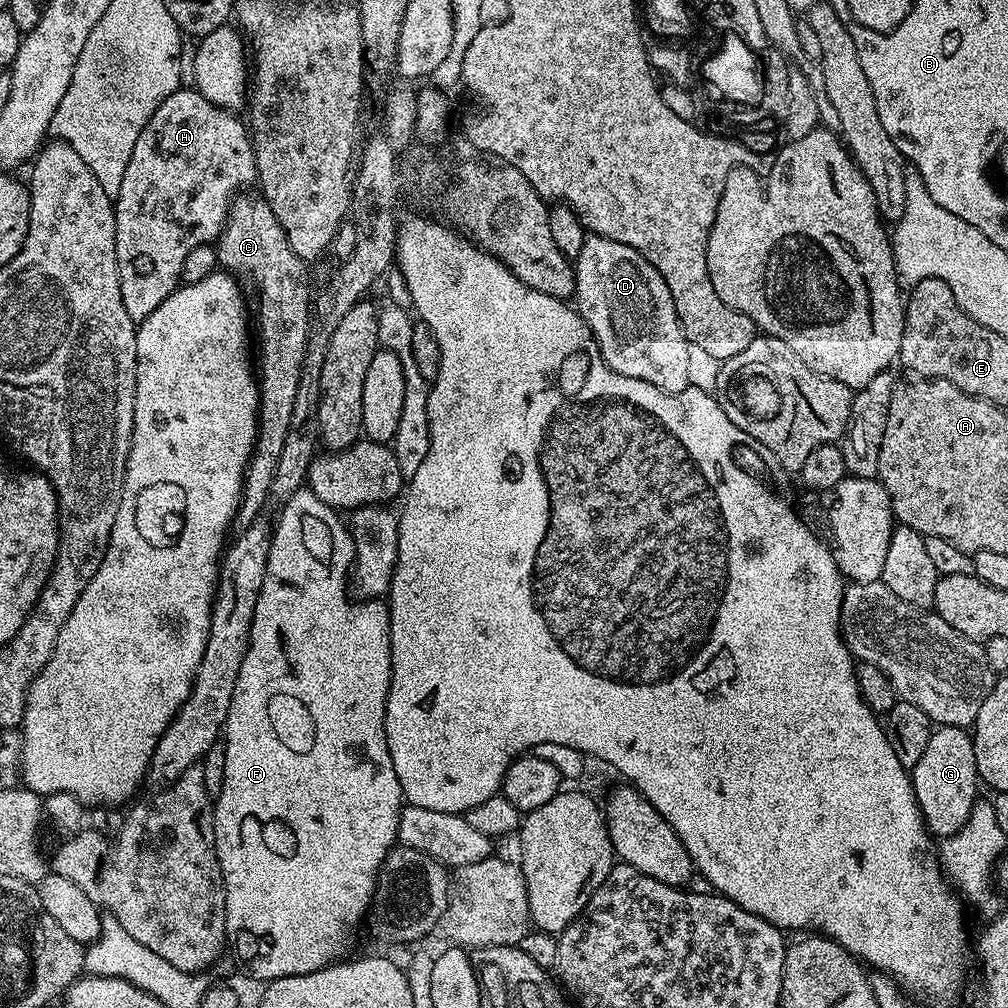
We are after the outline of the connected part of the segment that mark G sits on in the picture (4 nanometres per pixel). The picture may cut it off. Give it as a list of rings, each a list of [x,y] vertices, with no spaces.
[[[944,725],[933,729],[930,743],[910,775],[929,832],[938,838],[952,836],[967,822],[978,799],[980,779],[971,733],[965,728]]]

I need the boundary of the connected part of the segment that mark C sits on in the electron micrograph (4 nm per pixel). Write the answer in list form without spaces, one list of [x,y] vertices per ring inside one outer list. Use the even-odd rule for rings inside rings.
[[[248,190],[232,197],[224,229],[220,232],[220,239],[215,245],[216,258],[221,269],[240,278],[253,276],[257,286],[260,287],[260,360],[258,356],[260,425],[256,428],[256,444],[252,448],[252,457],[248,460],[248,469],[244,471],[244,490],[240,507],[236,510],[234,524],[240,530],[256,523],[263,513],[260,511],[264,508],[264,502],[269,501],[274,482],[274,470],[278,470],[287,431],[290,430],[290,416],[293,413],[295,398],[302,392],[300,371],[304,368],[304,360],[306,364],[308,333],[314,317],[312,309],[314,288],[312,290],[312,280],[308,277],[309,265],[302,258],[298,258],[294,250],[290,250],[290,242],[286,242],[286,232],[282,230],[282,226],[278,226],[278,218],[274,218],[274,210],[270,210],[263,195],[253,192]]]

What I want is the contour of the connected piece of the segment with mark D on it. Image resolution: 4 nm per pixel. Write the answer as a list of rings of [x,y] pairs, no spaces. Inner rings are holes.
[[[589,235],[574,258],[574,307],[596,339],[598,350],[618,374],[650,382],[664,392],[689,388],[688,339],[678,322],[670,286],[636,248],[605,236]]]

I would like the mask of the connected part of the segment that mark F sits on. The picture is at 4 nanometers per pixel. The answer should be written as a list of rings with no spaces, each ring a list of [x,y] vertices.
[[[307,486],[299,488],[293,496],[283,505],[284,508],[280,512],[280,521],[275,521],[272,529],[272,541],[270,542],[270,554],[266,558],[266,572],[262,578],[262,590],[258,594],[258,602],[254,606],[254,622],[250,630],[250,638],[248,639],[248,649],[242,658],[242,670],[238,670],[238,682],[234,686],[234,698],[230,698],[230,714],[224,723],[224,731],[222,733],[222,743],[226,754],[228,755],[228,773],[222,778],[222,790],[214,798],[214,807],[212,817],[214,818],[214,838],[216,839],[216,853],[218,854],[218,862],[222,870],[222,878],[224,879],[224,889],[226,890],[226,940],[236,951],[236,956],[263,982],[271,982],[278,978],[286,978],[287,976],[301,976],[302,974],[310,974],[317,972],[323,968],[327,968],[329,964],[335,964],[343,961],[349,955],[348,952],[352,948],[352,931],[361,924],[362,921],[369,915],[370,909],[374,904],[376,894],[376,878],[380,875],[380,866],[384,863],[384,859],[392,851],[397,843],[396,827],[400,821],[400,809],[405,803],[404,792],[400,788],[398,782],[398,774],[394,774],[394,762],[390,758],[390,750],[386,742],[386,730],[384,729],[384,711],[386,710],[386,698],[388,691],[392,685],[392,647],[390,646],[390,622],[388,621],[388,605],[383,599],[368,598],[363,602],[365,604],[351,604],[348,601],[348,580],[350,584],[350,573],[354,568],[356,551],[352,545],[351,531],[339,520],[337,509],[328,508],[320,499],[318,499]]]

